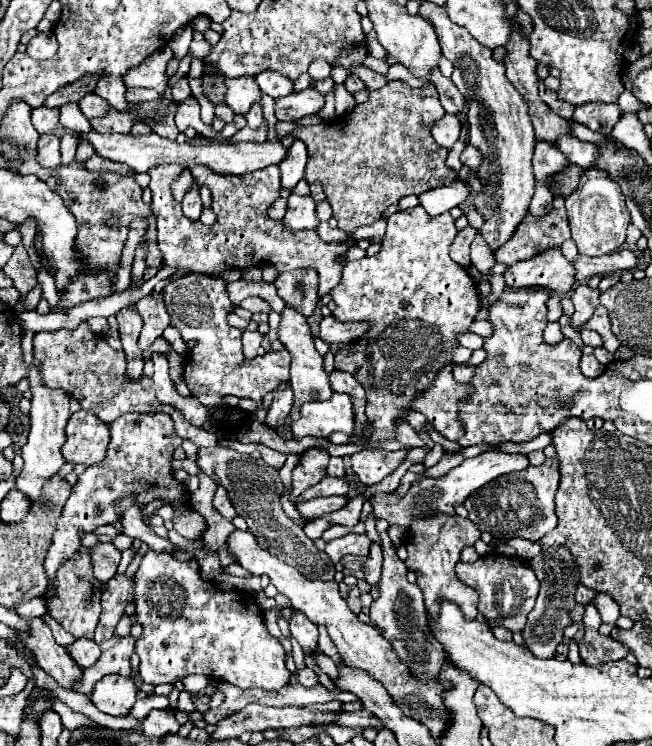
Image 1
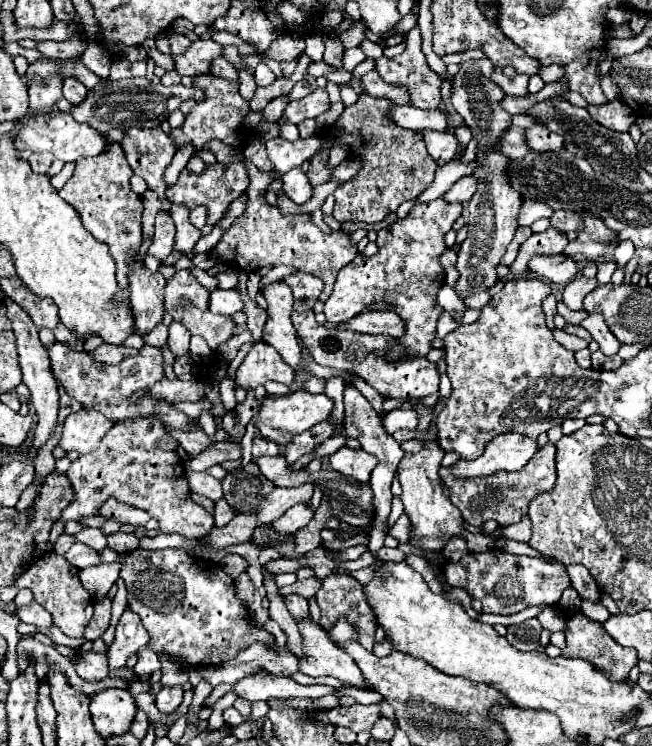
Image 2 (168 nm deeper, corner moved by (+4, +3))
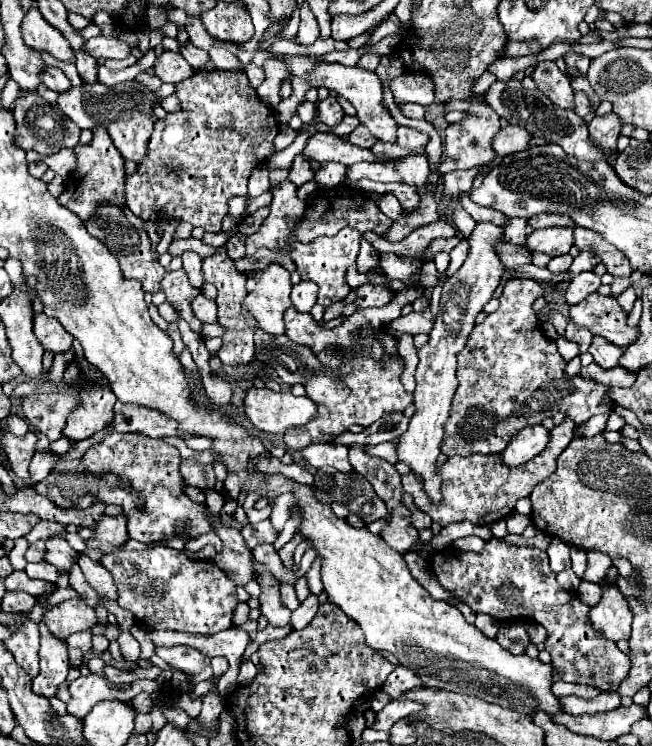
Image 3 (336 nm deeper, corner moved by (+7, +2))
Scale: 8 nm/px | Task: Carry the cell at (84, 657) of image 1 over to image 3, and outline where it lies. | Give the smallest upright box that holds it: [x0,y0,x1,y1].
[67,673,161,719]

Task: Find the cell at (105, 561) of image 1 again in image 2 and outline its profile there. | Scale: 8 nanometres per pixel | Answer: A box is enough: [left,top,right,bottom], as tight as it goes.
[64,542,100,570]

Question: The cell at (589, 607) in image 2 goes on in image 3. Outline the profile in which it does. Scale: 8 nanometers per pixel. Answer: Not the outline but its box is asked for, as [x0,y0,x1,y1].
[577,579,601,607]

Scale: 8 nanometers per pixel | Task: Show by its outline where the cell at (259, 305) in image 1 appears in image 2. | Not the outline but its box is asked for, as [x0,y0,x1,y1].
[208,290,244,316]

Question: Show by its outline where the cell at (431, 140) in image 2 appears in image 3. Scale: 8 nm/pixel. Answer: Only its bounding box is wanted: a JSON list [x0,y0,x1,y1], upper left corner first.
[397,127,429,149]

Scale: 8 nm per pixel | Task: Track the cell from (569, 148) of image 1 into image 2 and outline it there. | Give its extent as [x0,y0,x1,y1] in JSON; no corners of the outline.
[524,124,562,152]

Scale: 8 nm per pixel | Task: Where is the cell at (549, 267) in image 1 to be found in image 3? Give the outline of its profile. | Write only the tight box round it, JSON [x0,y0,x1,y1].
[527,227,573,257]

